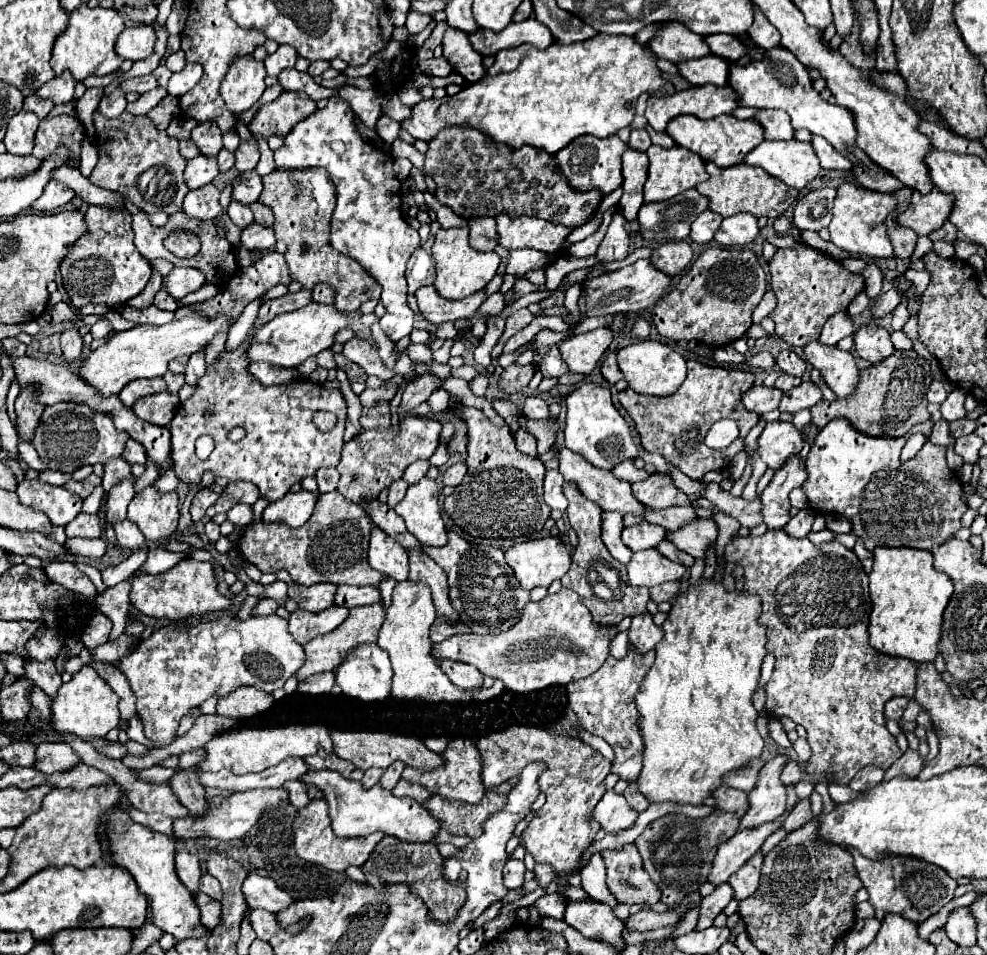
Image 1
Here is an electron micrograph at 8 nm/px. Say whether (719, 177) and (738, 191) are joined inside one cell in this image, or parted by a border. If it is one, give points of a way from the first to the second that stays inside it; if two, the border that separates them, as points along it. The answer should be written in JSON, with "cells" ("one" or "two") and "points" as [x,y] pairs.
{"cells":"one","points":[[724,191]]}

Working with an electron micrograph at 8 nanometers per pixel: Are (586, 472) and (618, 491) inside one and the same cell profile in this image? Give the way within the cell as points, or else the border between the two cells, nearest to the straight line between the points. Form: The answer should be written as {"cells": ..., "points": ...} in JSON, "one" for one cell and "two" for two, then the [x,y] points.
{"cells":"one","points":[[603,479]]}

